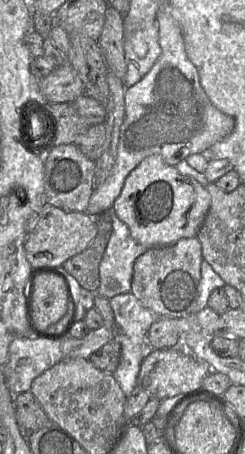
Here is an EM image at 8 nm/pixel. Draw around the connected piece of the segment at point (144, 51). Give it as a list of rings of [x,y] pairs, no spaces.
[[[154,22],[133,34],[127,34],[124,50],[127,73],[123,84],[129,88],[149,72],[161,55],[158,25]]]

